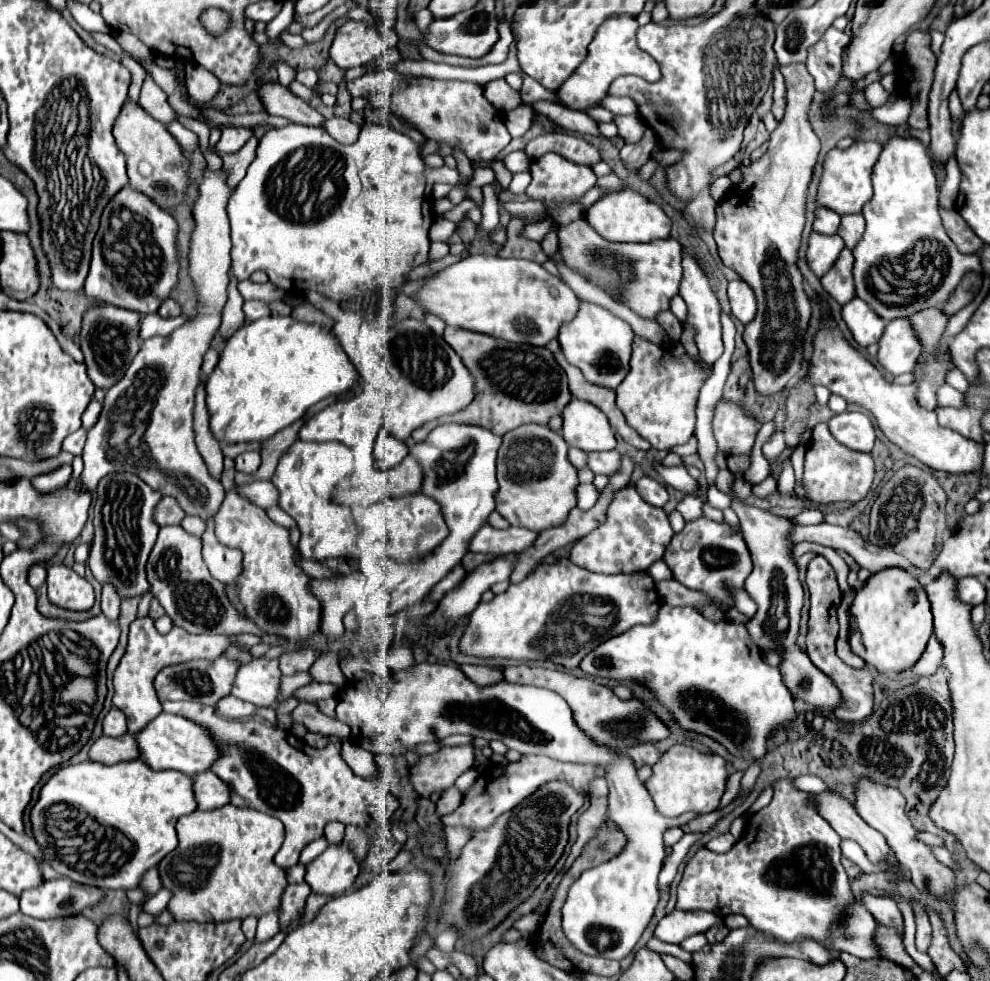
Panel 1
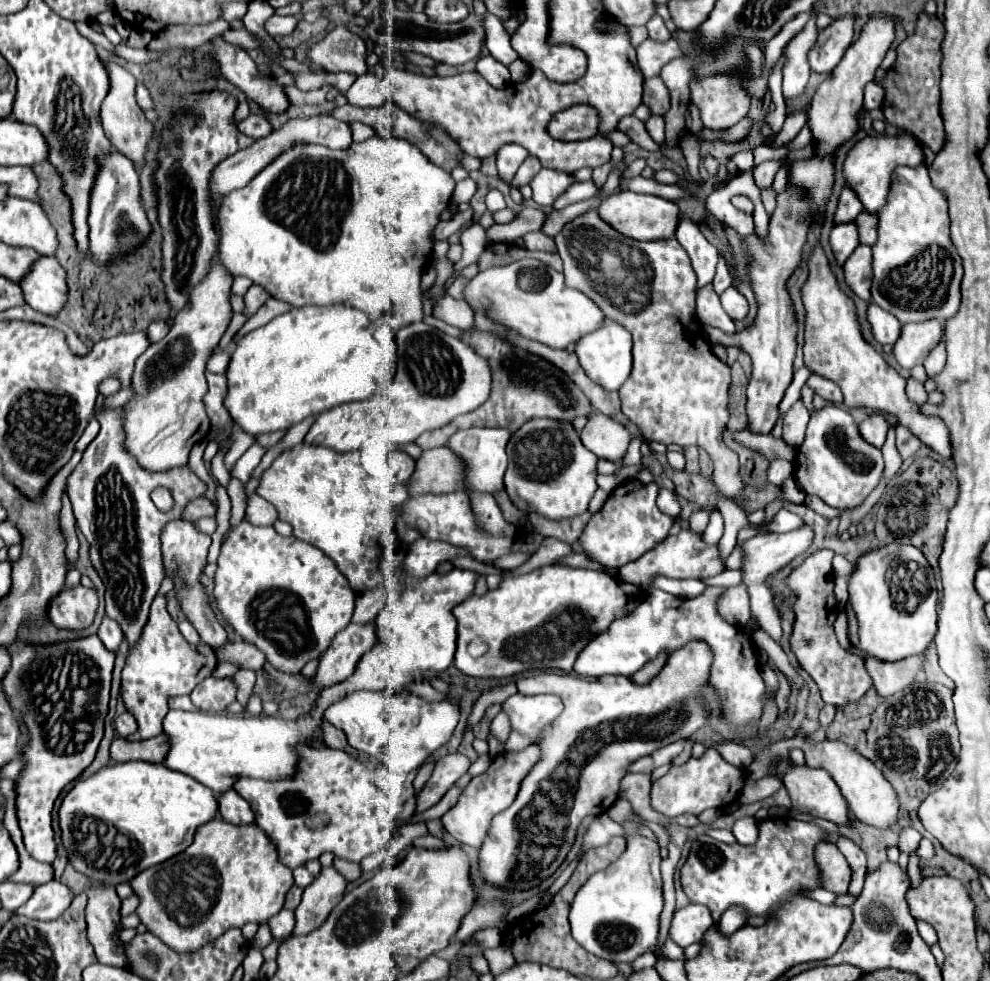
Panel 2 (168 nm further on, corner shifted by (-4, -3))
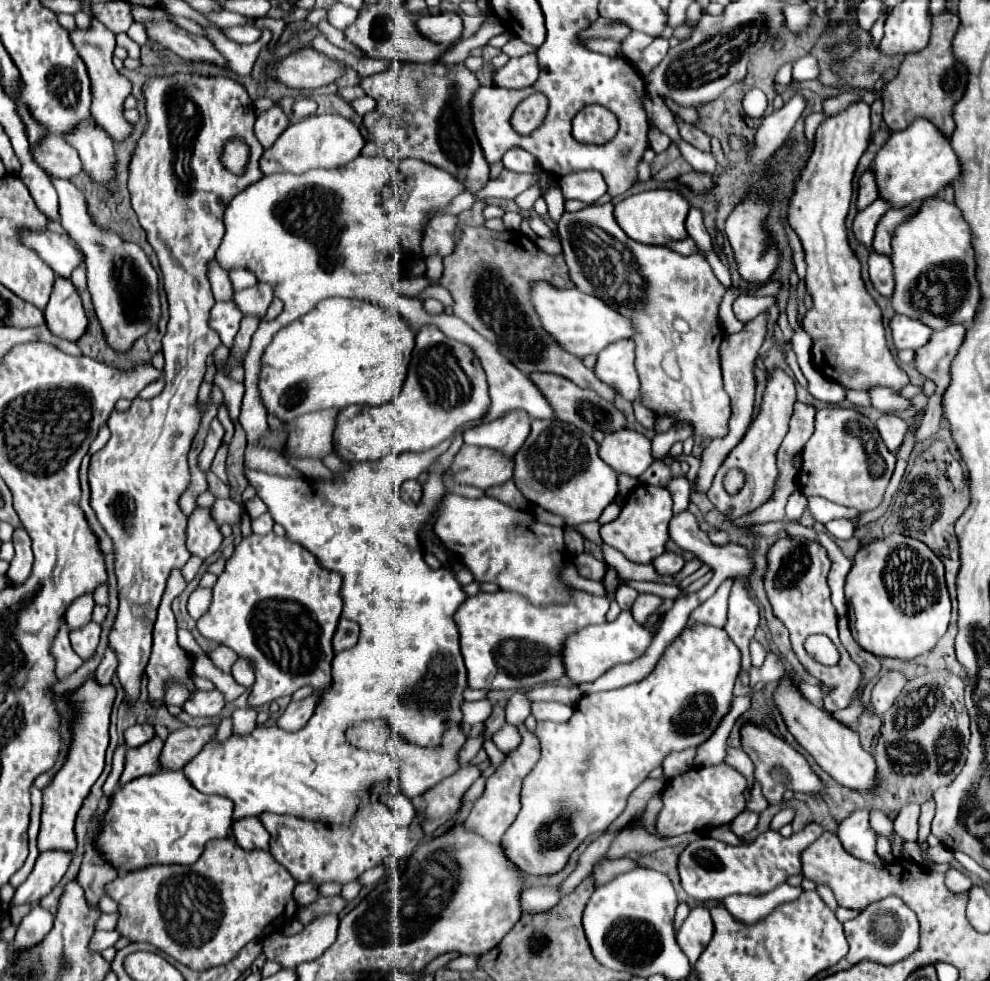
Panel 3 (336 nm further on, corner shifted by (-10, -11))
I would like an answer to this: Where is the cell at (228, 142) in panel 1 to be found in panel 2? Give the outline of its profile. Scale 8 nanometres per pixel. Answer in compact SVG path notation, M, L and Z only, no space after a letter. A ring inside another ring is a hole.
M250 114L246 120L242 120L238 124L238 128L240 128L242 134L246 134L246 136L250 136L254 140L264 138L264 136L268 136L272 132L272 124L266 120L264 114Z

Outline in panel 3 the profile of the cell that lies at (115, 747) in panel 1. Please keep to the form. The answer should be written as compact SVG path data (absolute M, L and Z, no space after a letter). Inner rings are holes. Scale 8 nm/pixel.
M202 726L202 728L180 728L172 732L162 748L160 754L160 768L162 770L182 770L198 750L212 738L216 732L214 726Z

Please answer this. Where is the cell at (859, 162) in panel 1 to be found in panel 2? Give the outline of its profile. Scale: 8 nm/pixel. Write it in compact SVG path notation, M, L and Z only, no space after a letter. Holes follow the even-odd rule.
M876 134L866 136L864 140L856 142L856 146L848 152L848 158L844 162L844 176L846 182L856 190L860 202L864 204L864 210L878 212L884 202L888 202L888 190L892 184L892 174L898 166L918 166L924 164L924 148L918 144L918 140L912 134Z

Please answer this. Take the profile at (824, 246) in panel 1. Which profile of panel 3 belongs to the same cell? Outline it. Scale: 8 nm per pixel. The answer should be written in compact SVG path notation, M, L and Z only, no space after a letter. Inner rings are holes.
M880 198L876 202L872 202L866 210L858 212L852 224L852 232L854 238L858 240L858 244L862 244L864 248L872 246L872 238L874 238L874 228L878 224L878 218L888 210L890 206L886 206L886 202L882 202Z

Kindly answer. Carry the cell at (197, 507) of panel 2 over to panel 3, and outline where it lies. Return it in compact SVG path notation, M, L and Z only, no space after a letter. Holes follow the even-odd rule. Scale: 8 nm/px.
M226 498L226 500L216 500L212 506L212 518L218 526L222 524L236 524L240 520L240 516L244 514L244 508L240 504L236 504L234 500Z

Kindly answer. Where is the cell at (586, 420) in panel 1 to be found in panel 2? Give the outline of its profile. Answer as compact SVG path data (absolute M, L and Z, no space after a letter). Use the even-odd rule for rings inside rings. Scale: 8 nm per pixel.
M600 412L590 416L586 428L580 432L580 438L582 444L598 458L612 460L612 462L620 462L624 458L628 444L632 440L626 426Z

